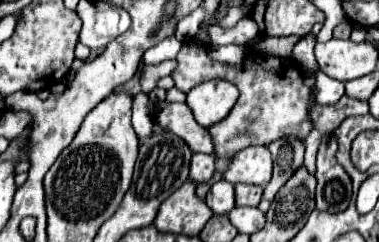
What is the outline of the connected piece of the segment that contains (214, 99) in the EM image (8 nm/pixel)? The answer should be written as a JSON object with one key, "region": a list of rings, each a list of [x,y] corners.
{"region":[[[222,78],[204,80],[186,94],[186,104],[192,108],[200,126],[208,128],[228,116],[238,100],[238,88]]]}

